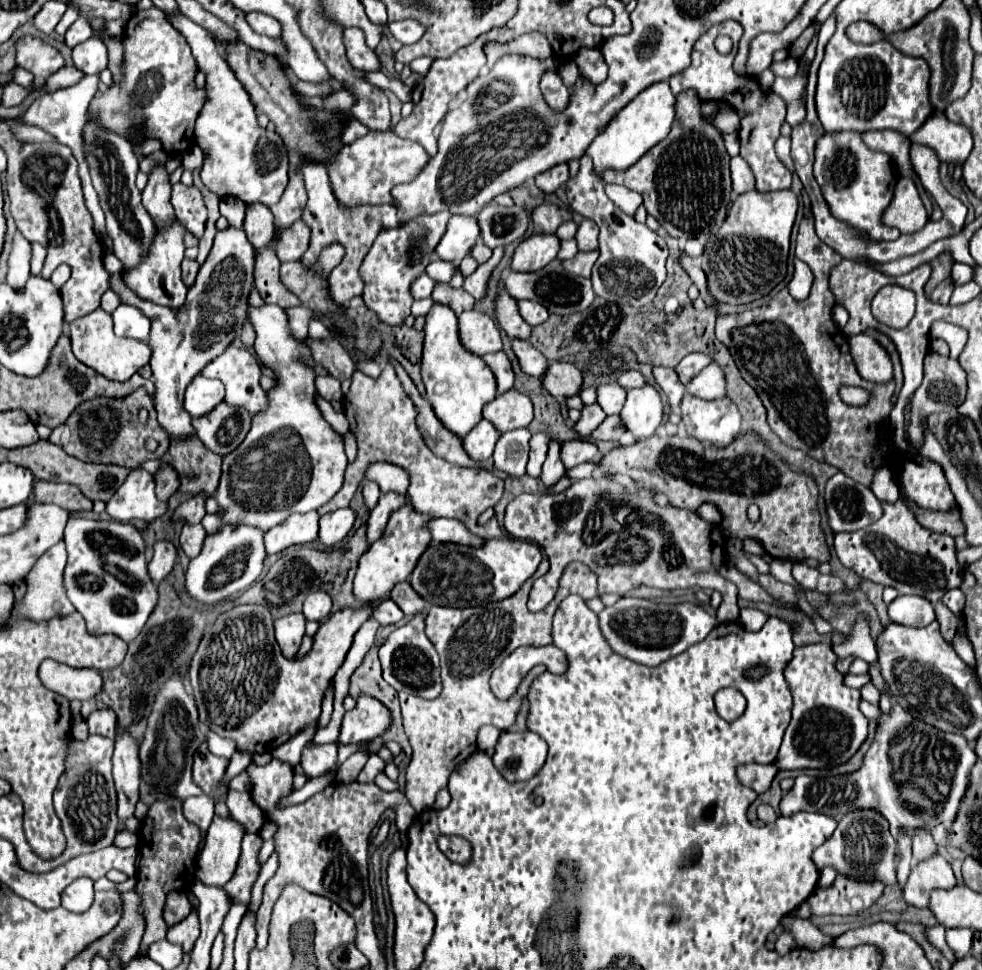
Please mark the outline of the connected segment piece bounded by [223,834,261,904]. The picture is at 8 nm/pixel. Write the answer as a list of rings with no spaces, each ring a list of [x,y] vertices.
[[[245,834],[243,842],[241,842],[241,856],[237,862],[237,870],[233,874],[233,878],[223,886],[223,890],[227,892],[227,896],[231,898],[231,902],[249,902],[251,898],[251,886],[261,870],[261,866],[257,864],[257,852],[261,848],[261,838],[259,834]]]

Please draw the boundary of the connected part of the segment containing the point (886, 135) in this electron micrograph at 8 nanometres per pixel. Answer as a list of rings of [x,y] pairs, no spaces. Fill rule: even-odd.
[[[893,130],[861,132],[861,138],[863,138],[863,142],[865,142],[871,150],[889,154],[889,156],[897,162],[897,166],[899,166],[899,170],[901,170],[901,176],[911,176],[911,178],[913,178],[930,219],[933,211],[932,203],[919,177],[912,169],[909,155],[909,146],[911,146],[909,138],[907,138],[907,136],[901,136],[901,134],[893,132]]]

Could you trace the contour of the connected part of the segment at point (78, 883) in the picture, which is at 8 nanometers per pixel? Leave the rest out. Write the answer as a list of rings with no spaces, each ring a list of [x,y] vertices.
[[[77,878],[65,888],[61,896],[61,906],[71,912],[85,912],[91,904],[93,904],[93,880],[89,878]]]

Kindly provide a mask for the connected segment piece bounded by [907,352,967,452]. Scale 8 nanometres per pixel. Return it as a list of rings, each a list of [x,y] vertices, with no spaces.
[[[929,352],[925,356],[925,378],[923,378],[923,384],[915,390],[913,398],[911,398],[911,418],[909,418],[909,428],[907,428],[907,442],[909,446],[917,452],[921,450],[924,441],[924,428],[923,424],[927,422],[927,418],[931,414],[937,414],[937,412],[943,412],[943,410],[951,410],[951,408],[959,408],[965,400],[965,370],[959,366],[957,360],[951,360],[951,358],[945,358],[945,356],[939,356],[935,352]]]

